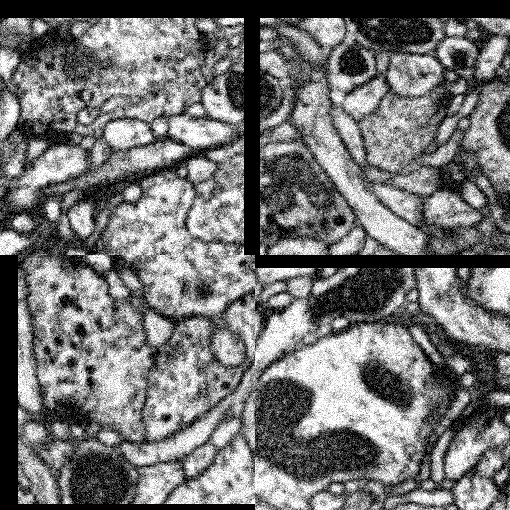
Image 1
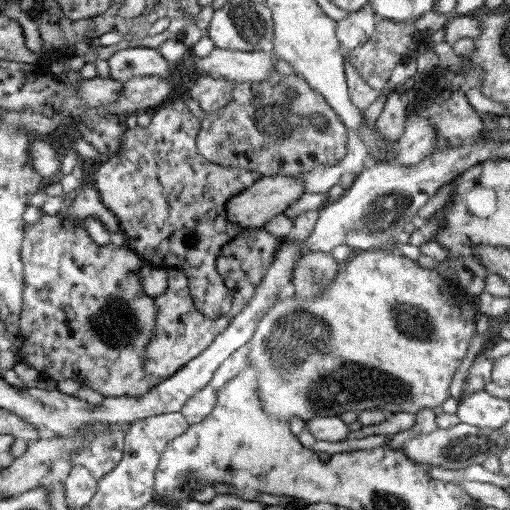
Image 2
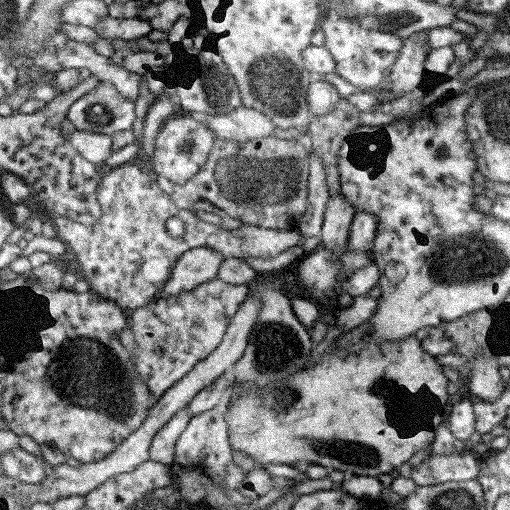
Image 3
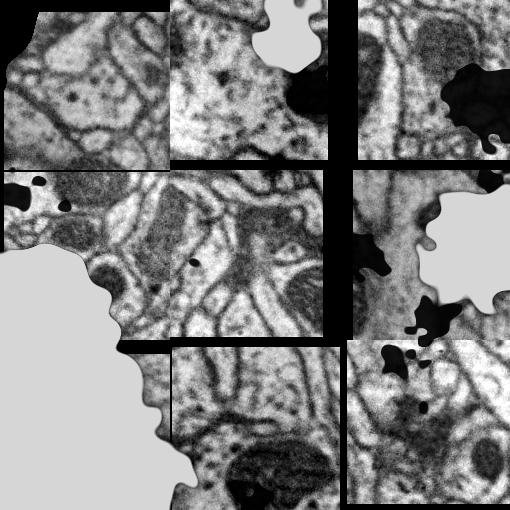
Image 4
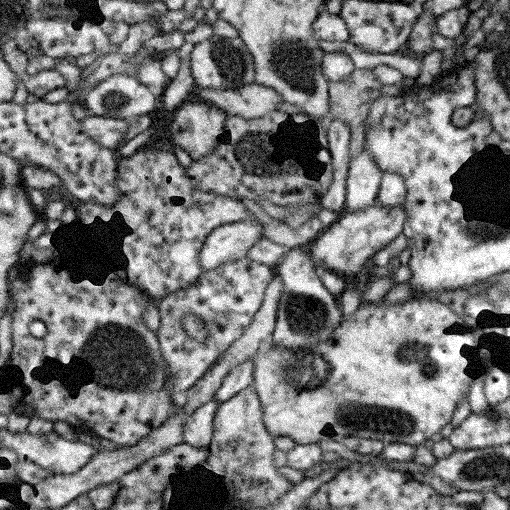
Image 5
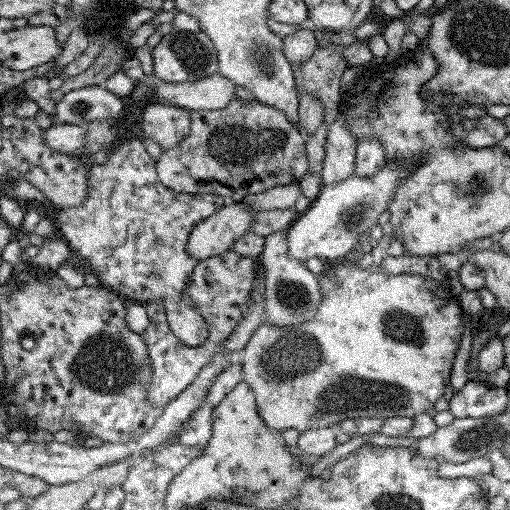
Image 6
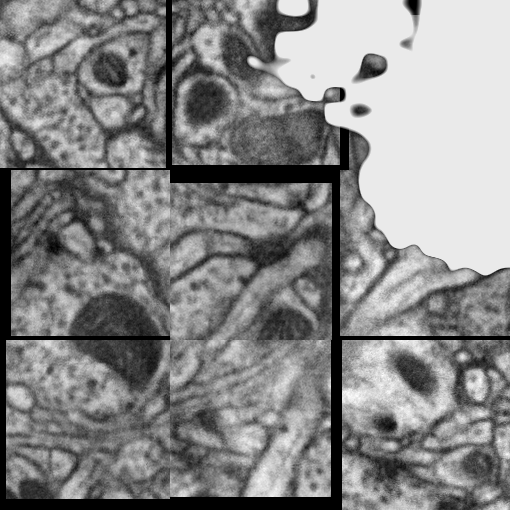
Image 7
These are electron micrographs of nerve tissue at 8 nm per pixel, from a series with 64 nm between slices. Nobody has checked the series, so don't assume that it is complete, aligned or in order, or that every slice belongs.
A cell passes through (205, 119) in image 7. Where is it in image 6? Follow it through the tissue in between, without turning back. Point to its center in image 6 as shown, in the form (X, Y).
(168, 125)

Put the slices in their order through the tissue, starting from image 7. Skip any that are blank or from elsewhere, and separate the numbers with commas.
7, 4, 3, 5, 6, 2, 1

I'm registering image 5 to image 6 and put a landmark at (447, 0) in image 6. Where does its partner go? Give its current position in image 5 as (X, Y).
(489, 32)

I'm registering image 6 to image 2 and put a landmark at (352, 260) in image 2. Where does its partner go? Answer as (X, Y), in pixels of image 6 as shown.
(325, 272)

